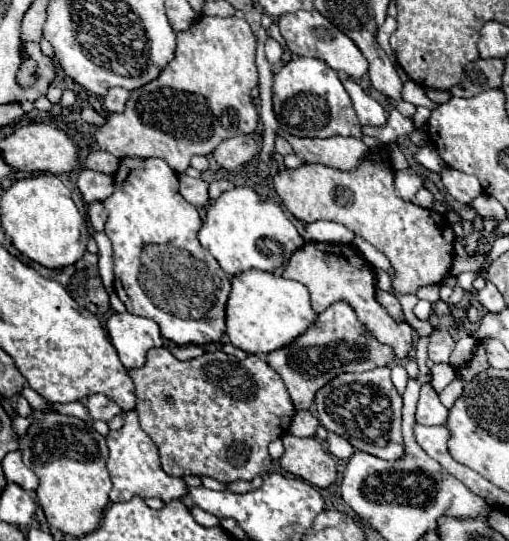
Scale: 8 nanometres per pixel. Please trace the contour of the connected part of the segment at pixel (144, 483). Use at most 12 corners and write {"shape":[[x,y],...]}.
{"shape":[[125,412],[109,432],[111,502],[169,502],[187,486],[159,466],[157,446]]}

